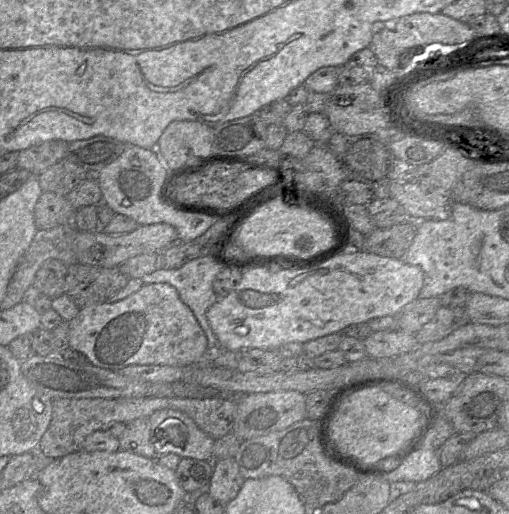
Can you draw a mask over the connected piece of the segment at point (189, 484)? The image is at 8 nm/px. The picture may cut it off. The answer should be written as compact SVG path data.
M182 458L174 470L176 478L187 494L209 485L213 474L213 462Z

